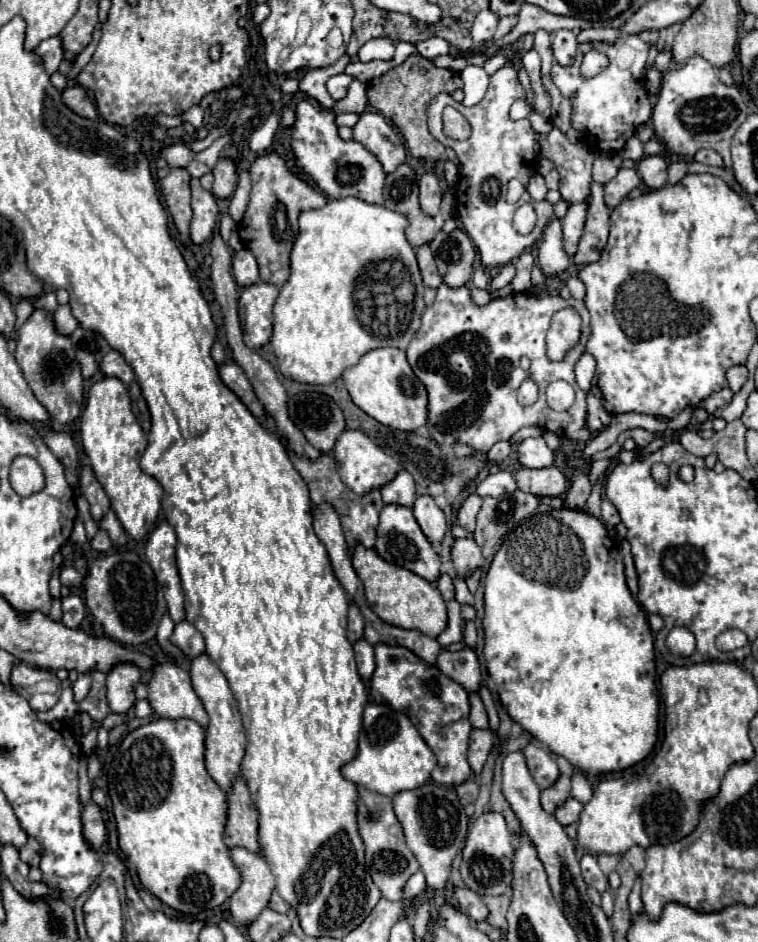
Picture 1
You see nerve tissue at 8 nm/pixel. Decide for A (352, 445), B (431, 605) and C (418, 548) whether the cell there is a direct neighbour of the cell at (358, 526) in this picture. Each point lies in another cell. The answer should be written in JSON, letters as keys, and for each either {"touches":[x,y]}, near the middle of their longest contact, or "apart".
{"A":{"touches":[345,483]},"B":{"touches":[361,546]},"C":{"touches":[376,527]}}

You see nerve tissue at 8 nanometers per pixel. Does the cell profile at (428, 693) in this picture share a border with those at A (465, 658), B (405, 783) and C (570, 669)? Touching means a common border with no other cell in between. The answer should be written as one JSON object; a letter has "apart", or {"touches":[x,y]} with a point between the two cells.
{"A":{"touches":[452,679]},"B":{"touches":[416,729]},"C":"apart"}

